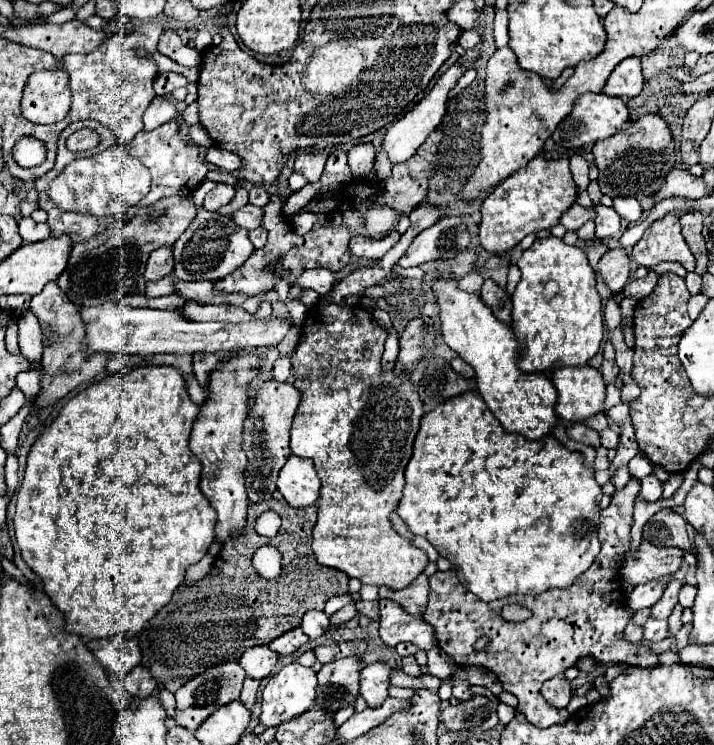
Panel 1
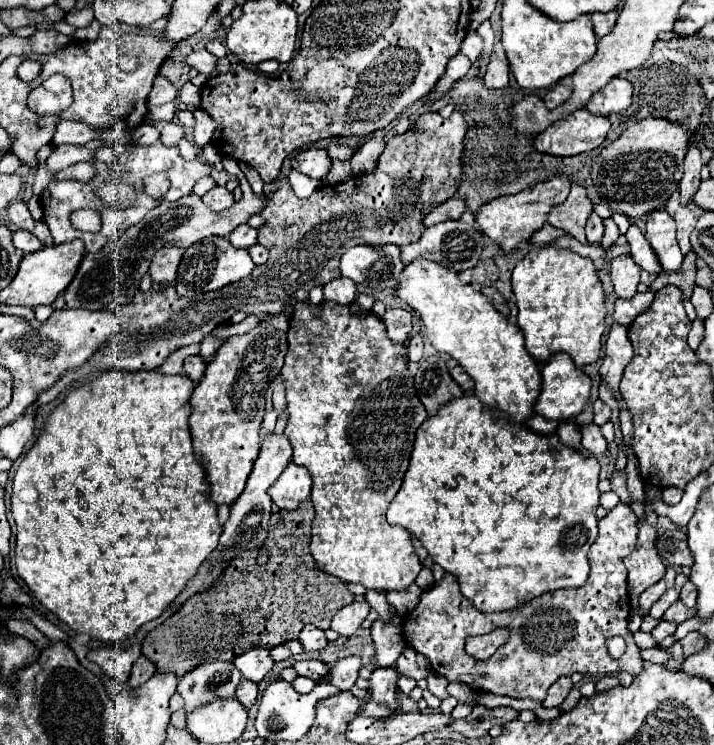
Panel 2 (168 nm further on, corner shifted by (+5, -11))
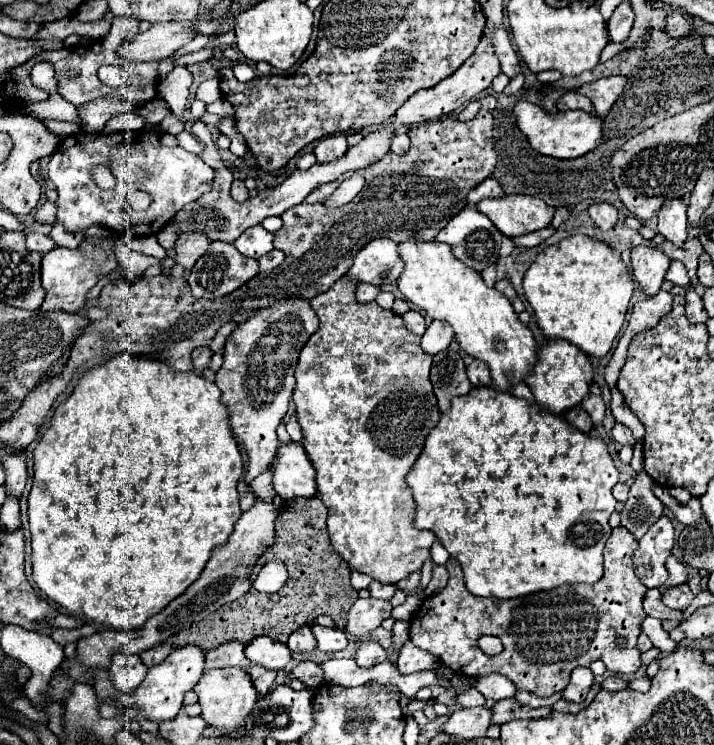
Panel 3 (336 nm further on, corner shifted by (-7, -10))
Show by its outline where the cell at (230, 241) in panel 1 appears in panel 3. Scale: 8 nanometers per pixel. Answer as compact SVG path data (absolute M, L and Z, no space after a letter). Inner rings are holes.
M212 242L210 248L206 250L206 254L194 264L194 268L190 270L188 276L188 284L192 288L192 294L196 298L222 298L230 292L234 292L236 288L244 286L250 278L254 278L258 272L258 260L252 258L244 258L232 244L226 242Z

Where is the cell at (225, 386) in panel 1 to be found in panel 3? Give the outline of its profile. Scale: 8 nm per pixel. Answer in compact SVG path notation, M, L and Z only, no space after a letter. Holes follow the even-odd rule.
M280 300L268 308L256 310L246 322L238 324L226 340L224 362L216 372L216 386L222 390L222 404L230 412L230 428L234 438L246 446L250 454L244 480L250 484L262 474L276 456L276 426L286 416L294 390L294 368L298 354L308 338L318 330L318 316L308 300Z

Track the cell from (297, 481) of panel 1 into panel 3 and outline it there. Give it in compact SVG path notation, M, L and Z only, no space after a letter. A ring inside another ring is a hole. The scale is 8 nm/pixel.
M280 444L270 470L274 472L274 490L282 500L292 500L298 496L310 498L318 490L316 470L300 444Z

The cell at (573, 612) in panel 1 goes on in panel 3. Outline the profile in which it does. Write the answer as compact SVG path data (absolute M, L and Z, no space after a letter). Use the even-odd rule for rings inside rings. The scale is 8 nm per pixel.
M618 526L612 530L606 548L606 570L604 576L594 584L566 584L552 588L548 592L534 592L530 596L522 598L510 598L510 600L496 600L496 598L480 598L468 592L464 586L462 570L456 558L450 558L446 562L446 570L450 574L448 584L444 590L440 590L434 596L428 596L420 610L414 614L410 622L410 640L418 646L434 654L444 666L452 668L456 674L480 678L488 674L504 674L508 676L516 688L534 692L536 696L552 696L554 692L562 692L568 686L570 674L576 666L590 666L594 660L602 660L606 668L614 674L634 674L640 666L640 652L636 648L636 640L642 632L642 622L648 616L642 608L642 600L648 588L642 586L642 582L636 578L632 570L632 552L638 546L638 542L628 536L628 532ZM480 636L496 636L500 638L504 650L496 656L486 656L478 648ZM624 638L624 646L616 646L616 640Z

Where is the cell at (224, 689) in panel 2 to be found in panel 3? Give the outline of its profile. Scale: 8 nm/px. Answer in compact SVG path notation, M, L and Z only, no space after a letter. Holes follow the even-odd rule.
M230 640L206 652L206 670L212 668L226 668L226 666L240 666L250 670L252 664L244 656L244 644L238 640Z

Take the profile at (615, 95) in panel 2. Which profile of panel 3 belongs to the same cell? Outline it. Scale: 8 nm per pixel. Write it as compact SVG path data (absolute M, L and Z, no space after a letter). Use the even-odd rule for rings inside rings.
M606 76L606 78L600 78L596 82L588 82L588 84L580 86L578 92L592 100L596 116L602 118L608 112L608 108L612 108L616 98L622 94L624 86L626 86L624 76Z

